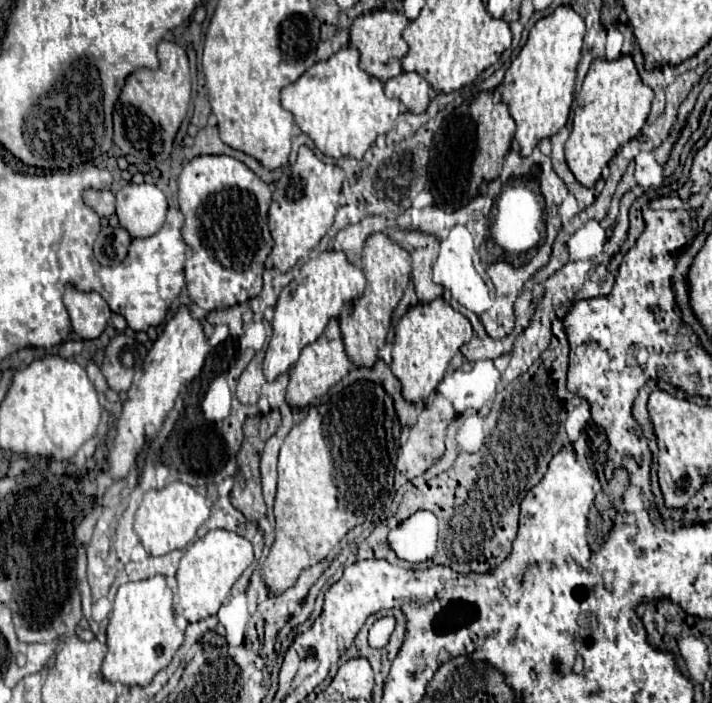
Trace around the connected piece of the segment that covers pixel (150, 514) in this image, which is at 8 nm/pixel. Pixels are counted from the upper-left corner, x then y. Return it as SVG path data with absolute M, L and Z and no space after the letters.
M173 481L161 491L145 493L135 515L135 531L147 553L167 555L175 549L185 549L195 539L197 529L209 519L209 515L211 515L211 509L205 497L201 497L191 485Z

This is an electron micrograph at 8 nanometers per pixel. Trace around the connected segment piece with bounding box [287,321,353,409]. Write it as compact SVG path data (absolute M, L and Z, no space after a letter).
M331 321L325 329L325 333L313 343L307 345L297 361L297 365L289 371L289 387L287 387L287 403L293 409L305 409L309 407L315 399L323 397L333 385L337 385L349 371L351 371L353 363L349 361L345 349L343 349L343 341L341 341L341 331L339 331L339 323Z

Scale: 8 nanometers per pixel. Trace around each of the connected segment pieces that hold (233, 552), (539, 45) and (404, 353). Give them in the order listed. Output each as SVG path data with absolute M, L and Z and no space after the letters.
M213 529L205 537L197 539L191 547L187 547L185 555L181 557L181 565L177 569L175 615L185 617L185 621L189 623L197 623L211 615L217 615L233 583L243 575L243 571L251 563L253 563L251 543L231 531Z
M561 5L549 17L543 17L533 25L525 47L507 69L501 83L501 101L509 107L509 115L517 125L515 139L521 157L529 157L541 139L553 137L565 127L573 103L575 69L581 57L583 37L583 19L573 13L573 9Z
M441 297L431 301L429 305L409 307L407 315L399 319L395 329L393 363L391 363L393 375L401 381L401 391L405 401L409 403L427 401L427 397L441 383L453 355L465 343L469 343L471 337L473 337L473 329L469 319L453 311L451 305L447 305Z

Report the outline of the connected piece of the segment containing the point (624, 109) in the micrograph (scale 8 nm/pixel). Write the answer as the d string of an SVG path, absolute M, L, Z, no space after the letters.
M621 55L615 61L593 61L583 81L573 129L565 143L565 159L575 179L593 187L601 177L601 169L615 157L615 153L641 133L653 101L653 91L641 83L631 55Z

